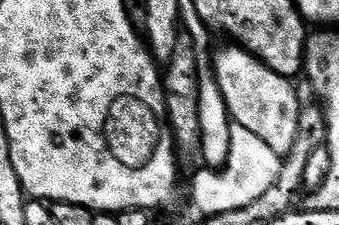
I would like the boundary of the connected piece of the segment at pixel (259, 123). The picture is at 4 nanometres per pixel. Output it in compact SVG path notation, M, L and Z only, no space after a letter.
M236 45L225 46L229 47L223 48L218 53L217 60L212 60L211 66L219 89L223 93L223 101L229 110L230 120L243 125L248 132L255 133L255 136L279 156L284 157L287 153L291 153L291 145L295 145L295 132L299 129L299 113L303 106L303 100L297 96L297 91L293 88L294 84L279 73L275 73L267 65L260 63L251 52Z

